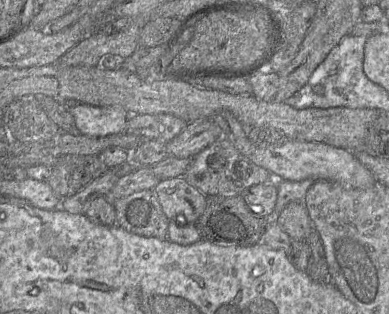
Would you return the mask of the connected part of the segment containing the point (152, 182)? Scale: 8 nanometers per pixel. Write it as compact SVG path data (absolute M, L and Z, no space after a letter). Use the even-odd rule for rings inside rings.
M138 167L127 174L120 175L115 185L106 195L106 199L113 203L138 191L152 190L158 182L160 180L149 167Z

